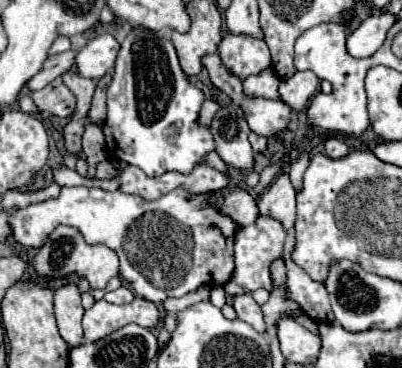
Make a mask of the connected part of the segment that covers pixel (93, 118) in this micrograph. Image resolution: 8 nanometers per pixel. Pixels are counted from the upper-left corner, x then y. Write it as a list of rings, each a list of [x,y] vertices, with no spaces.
[[[111,72],[105,74],[99,84],[97,84],[97,90],[93,94],[93,102],[91,102],[91,110],[87,114],[87,120],[91,124],[97,124],[97,126],[103,126],[105,122],[105,116],[107,116],[107,104],[105,104],[105,92],[107,92],[107,86],[111,82]]]

